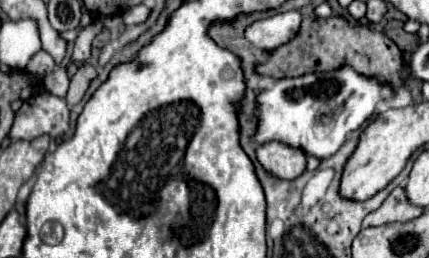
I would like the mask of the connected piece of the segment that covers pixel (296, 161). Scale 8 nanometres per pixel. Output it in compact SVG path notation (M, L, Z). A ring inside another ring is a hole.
M278 141L260 145L256 149L258 163L278 179L294 179L304 173L306 155L298 153L298 149L290 149Z

